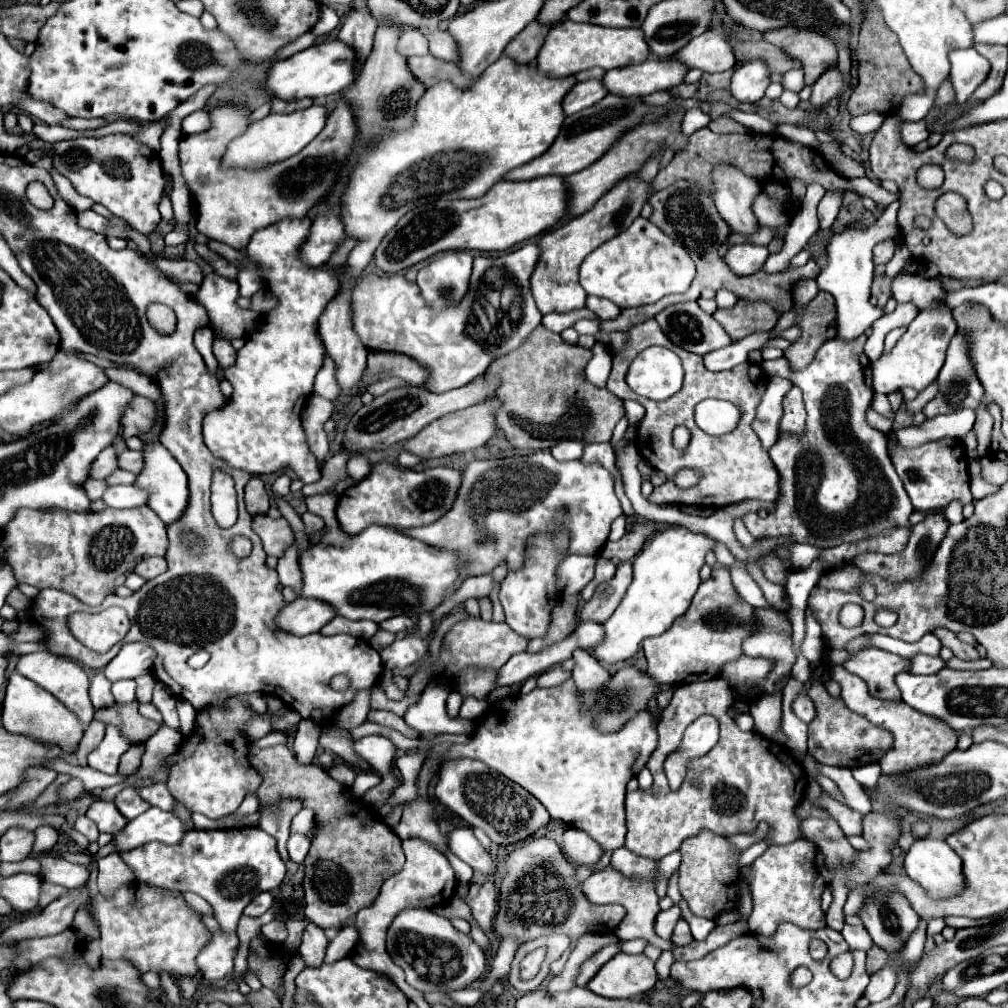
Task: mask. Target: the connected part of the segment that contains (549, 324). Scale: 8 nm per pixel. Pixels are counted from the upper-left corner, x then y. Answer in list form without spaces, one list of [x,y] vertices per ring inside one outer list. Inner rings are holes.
[[[584,307],[580,310],[573,310],[567,313],[553,312],[544,315],[541,324],[552,332],[561,333],[563,330],[572,327],[576,321],[582,318],[595,319],[597,316]]]

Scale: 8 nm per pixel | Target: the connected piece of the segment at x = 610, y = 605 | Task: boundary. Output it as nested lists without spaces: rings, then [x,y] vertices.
[[[621,562],[617,566],[617,574],[613,576],[613,580],[603,582],[595,596],[585,602],[585,606],[579,612],[579,620],[595,620],[595,622],[605,622],[615,608],[621,602],[621,596],[625,596],[625,590],[629,588],[629,582],[633,580],[633,566],[631,562]]]

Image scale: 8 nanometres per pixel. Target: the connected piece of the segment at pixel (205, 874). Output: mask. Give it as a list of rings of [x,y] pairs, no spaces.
[[[257,826],[235,830],[189,830],[185,838],[175,846],[149,842],[135,850],[121,852],[121,858],[135,872],[137,882],[175,888],[181,892],[195,892],[213,906],[223,934],[213,934],[209,946],[205,946],[197,956],[203,978],[207,978],[209,982],[225,978],[233,970],[231,962],[237,954],[239,944],[235,928],[243,914],[243,908],[259,892],[269,892],[280,886],[287,871],[275,840],[271,840],[271,836]]]

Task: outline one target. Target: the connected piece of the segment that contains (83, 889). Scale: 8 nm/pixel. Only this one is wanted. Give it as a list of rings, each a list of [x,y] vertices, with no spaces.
[[[83,884],[75,890],[69,890],[55,902],[51,902],[39,914],[13,924],[1,934],[1,938],[5,942],[19,942],[25,938],[39,938],[39,936],[51,936],[51,934],[63,932],[71,928],[75,912],[87,902],[89,902],[89,888],[87,884]]]

